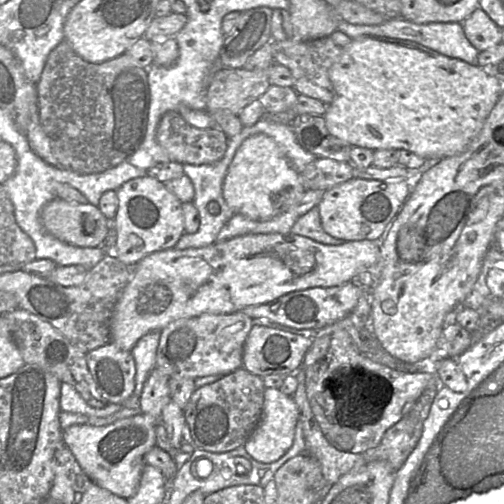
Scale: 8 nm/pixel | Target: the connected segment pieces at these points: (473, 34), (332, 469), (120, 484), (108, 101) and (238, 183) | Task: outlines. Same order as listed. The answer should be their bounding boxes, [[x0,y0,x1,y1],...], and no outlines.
[[462,7,502,52],[293,365,369,485],[63,413,156,499],[37,39,150,174],[222,133,306,221]]

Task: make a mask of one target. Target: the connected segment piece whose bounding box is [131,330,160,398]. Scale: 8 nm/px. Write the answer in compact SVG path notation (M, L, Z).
M152 331L139 339L131 350L135 365L135 388L134 395L140 398L145 381L150 372L155 368L156 353L160 339L160 331Z

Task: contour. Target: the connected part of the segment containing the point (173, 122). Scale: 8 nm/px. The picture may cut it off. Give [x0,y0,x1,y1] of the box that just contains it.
[156,111,228,164]

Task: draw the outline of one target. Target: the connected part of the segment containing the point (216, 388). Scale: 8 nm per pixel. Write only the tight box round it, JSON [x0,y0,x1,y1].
[183,366,264,453]

